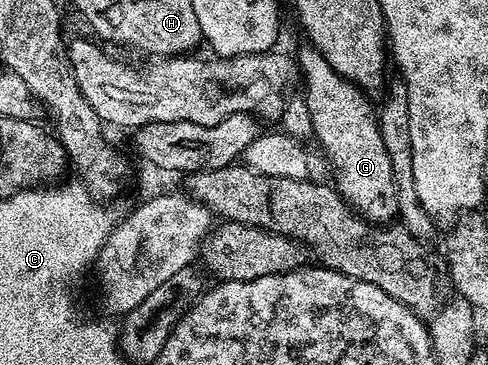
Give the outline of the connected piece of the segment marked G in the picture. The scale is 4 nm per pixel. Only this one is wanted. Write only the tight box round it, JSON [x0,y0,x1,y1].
[298,46,398,226]

